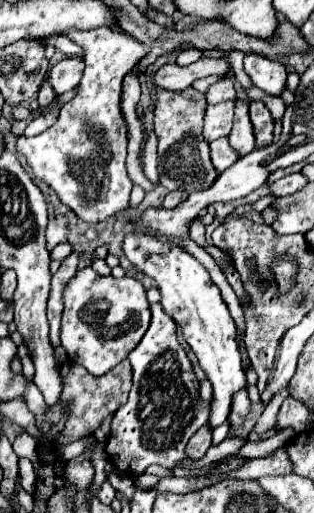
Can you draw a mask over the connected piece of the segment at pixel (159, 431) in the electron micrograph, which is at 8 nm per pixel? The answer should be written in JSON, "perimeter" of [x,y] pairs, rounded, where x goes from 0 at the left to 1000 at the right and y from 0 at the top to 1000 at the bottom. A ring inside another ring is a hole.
{"perimeter":[[[506,591],[481,595],[481,634],[468,649],[455,653],[449,669],[411,688],[411,704],[424,712],[424,754],[411,766],[411,782],[373,797],[354,821],[354,844],[334,867],[341,891],[354,891],[360,906],[373,918],[392,918],[417,930],[449,926],[475,906],[500,903],[513,910],[551,914],[564,899],[583,899],[589,887],[589,867],[602,852],[659,825],[659,797],[666,786],[653,786],[634,774],[634,743],[615,727],[615,712],[583,680],[583,673],[564,661],[564,634],[532,610],[519,610]]]}

